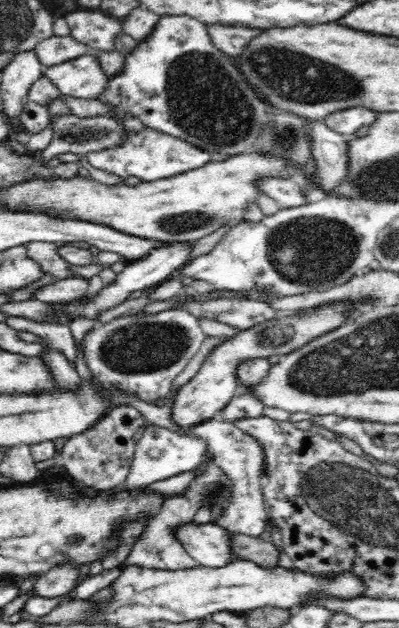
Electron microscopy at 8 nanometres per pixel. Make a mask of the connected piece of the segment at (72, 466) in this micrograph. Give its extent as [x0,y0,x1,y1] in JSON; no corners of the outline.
[59,405,146,490]

